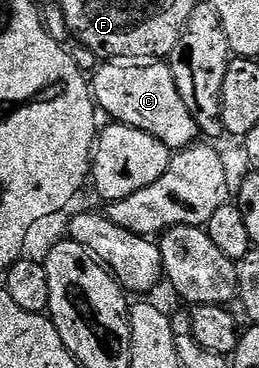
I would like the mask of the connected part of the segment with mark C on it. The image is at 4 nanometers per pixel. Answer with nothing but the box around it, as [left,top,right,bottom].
[90,59,200,151]

